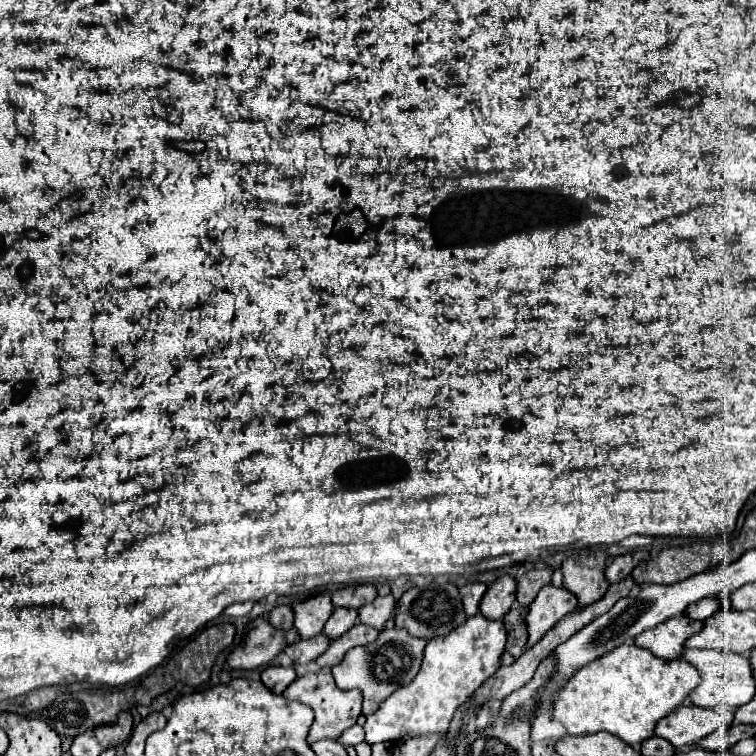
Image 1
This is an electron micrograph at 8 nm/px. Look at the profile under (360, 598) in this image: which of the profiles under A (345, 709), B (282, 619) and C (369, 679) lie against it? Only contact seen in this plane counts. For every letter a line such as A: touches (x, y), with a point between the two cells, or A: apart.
A: apart
B: apart
C: apart

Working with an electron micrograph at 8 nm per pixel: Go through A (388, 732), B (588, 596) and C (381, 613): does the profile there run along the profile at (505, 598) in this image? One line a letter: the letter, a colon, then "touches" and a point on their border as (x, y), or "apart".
A: touches (481, 613)
B: apart
C: apart

